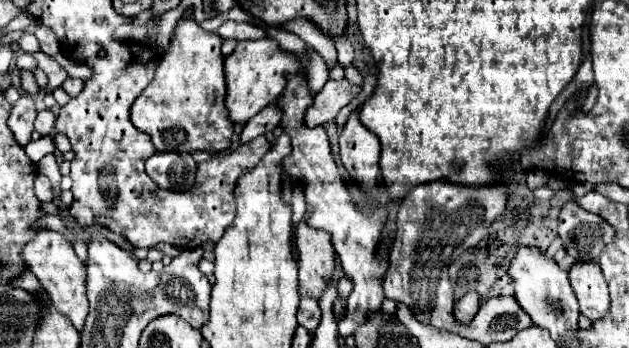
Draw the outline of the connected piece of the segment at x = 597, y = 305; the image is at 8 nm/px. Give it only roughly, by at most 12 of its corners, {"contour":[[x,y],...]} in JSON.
{"contour":[[597,262],[573,264],[569,280],[591,322],[609,308]]}

